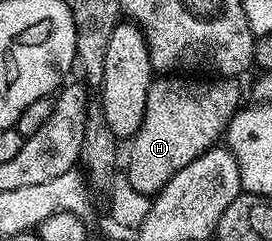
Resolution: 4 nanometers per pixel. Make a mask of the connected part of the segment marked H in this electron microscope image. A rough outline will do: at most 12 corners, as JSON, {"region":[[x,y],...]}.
{"region":[[162,74],[124,164],[149,198],[223,139],[244,88]]}

